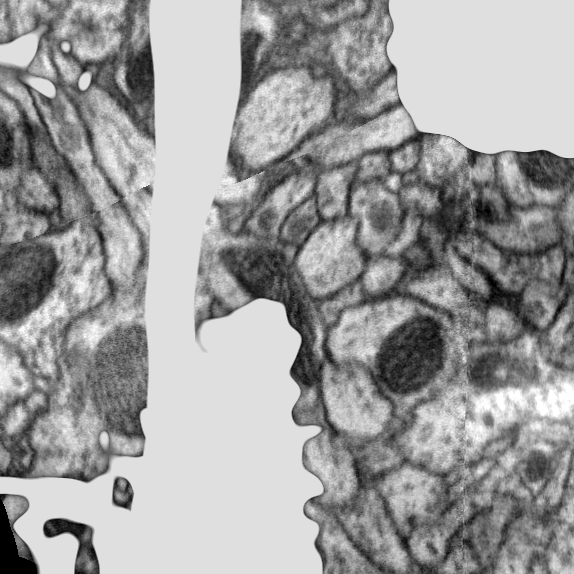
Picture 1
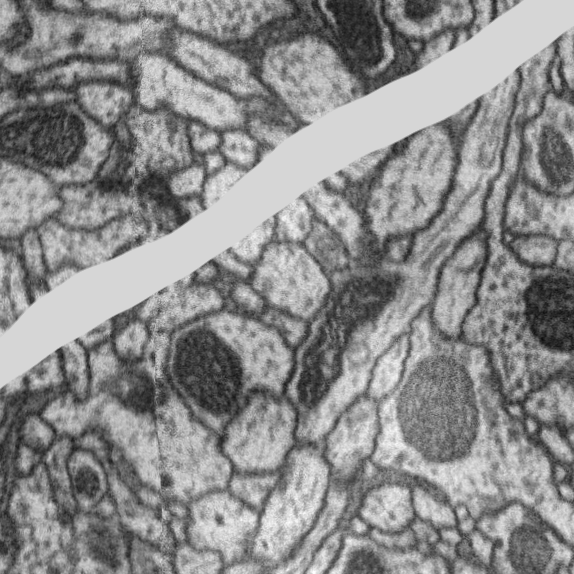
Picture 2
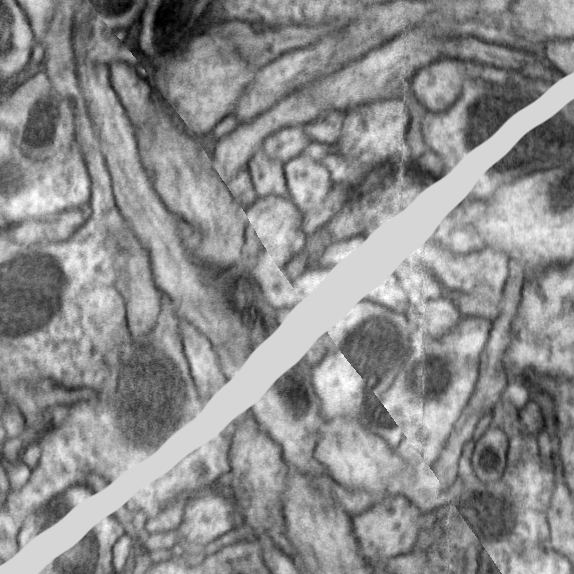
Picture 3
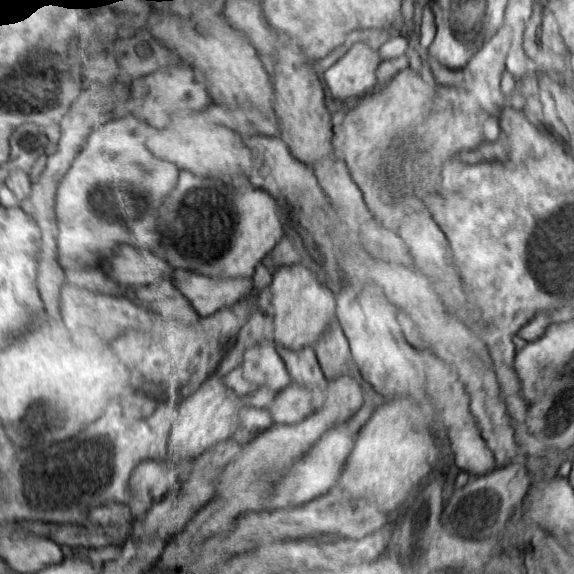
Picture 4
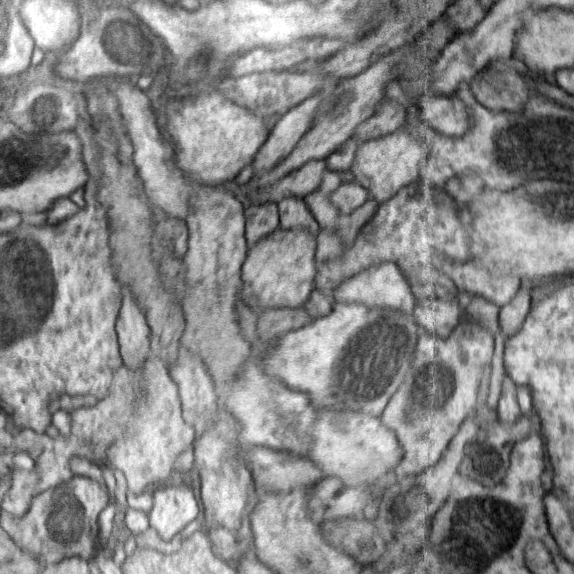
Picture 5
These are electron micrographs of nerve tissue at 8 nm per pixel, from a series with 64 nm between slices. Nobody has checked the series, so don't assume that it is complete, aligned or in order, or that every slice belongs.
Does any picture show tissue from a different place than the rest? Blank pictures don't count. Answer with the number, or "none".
none

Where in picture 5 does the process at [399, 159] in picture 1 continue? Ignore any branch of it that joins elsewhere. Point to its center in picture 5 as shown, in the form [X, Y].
[341, 160]

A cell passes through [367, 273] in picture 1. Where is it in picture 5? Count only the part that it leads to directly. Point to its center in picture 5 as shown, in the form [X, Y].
[321, 305]

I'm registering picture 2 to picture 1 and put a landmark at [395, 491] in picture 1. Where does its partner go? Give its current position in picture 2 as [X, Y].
[230, 523]

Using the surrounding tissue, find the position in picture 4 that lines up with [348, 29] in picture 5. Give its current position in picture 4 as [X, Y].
[271, 563]

